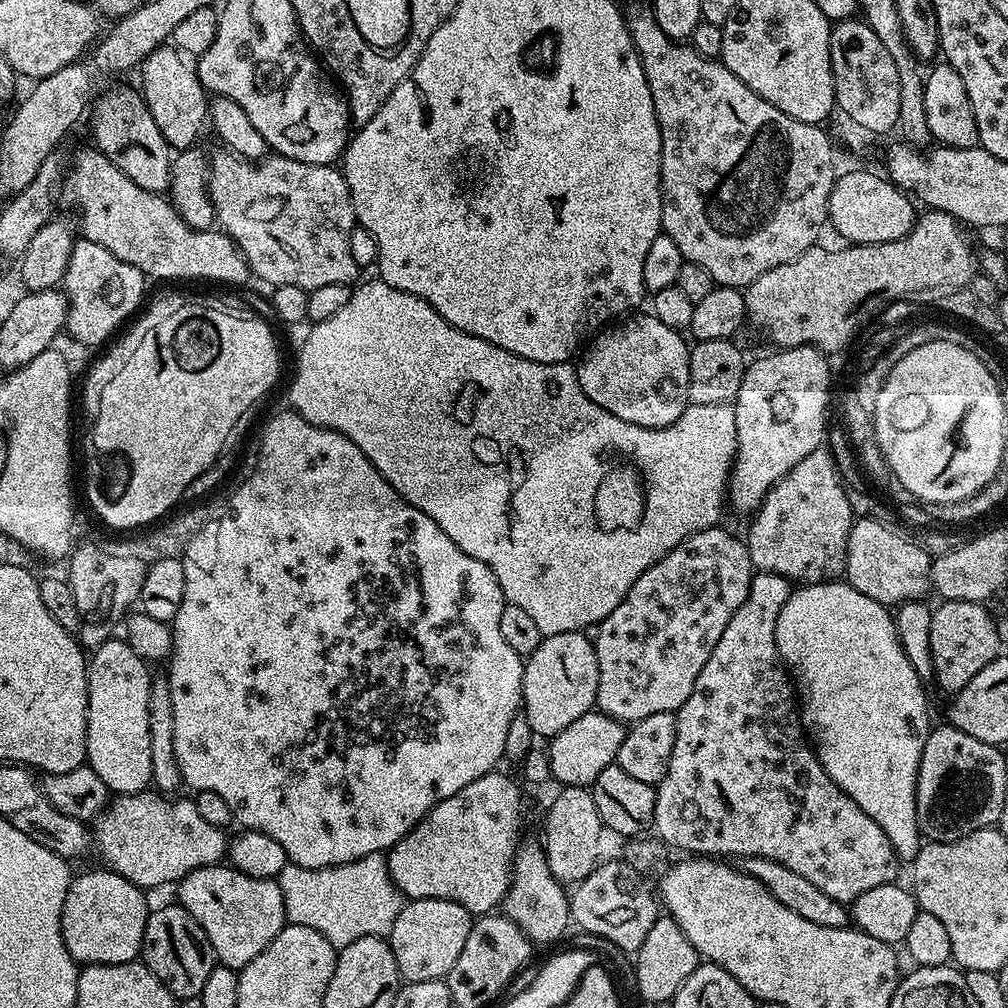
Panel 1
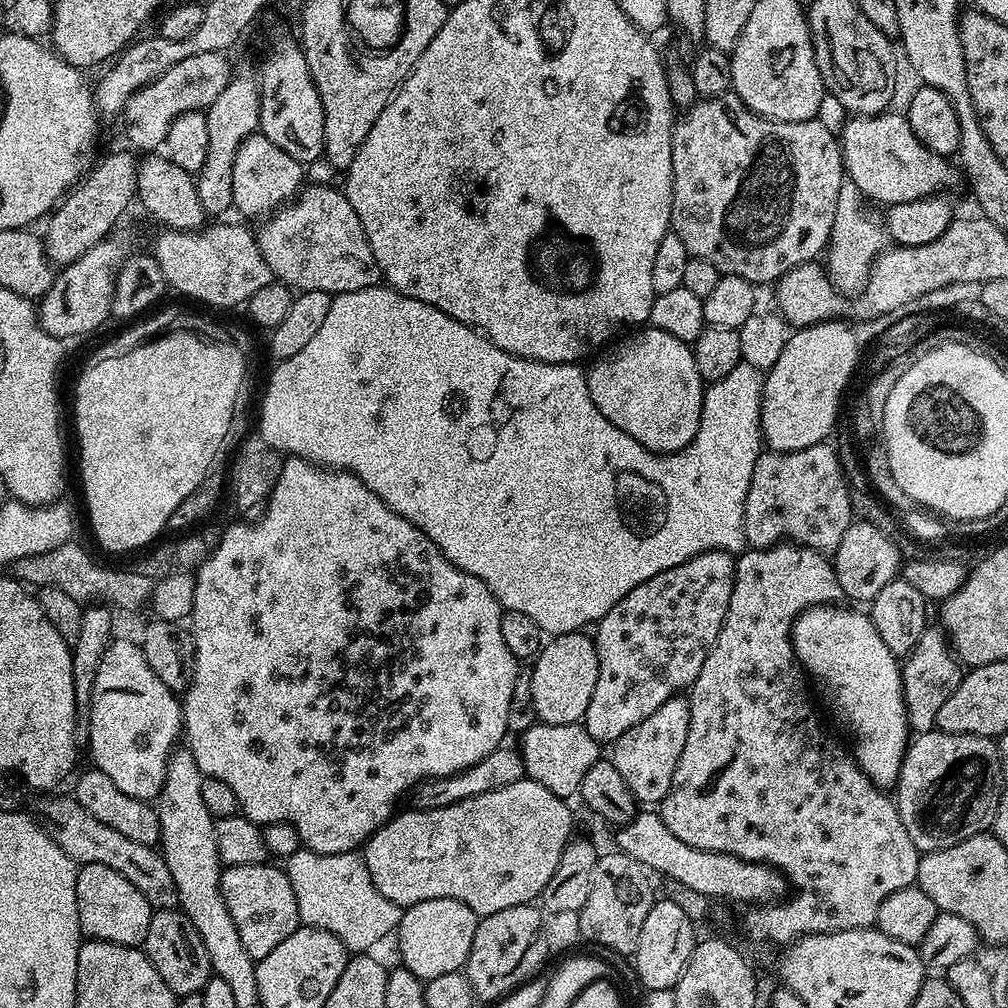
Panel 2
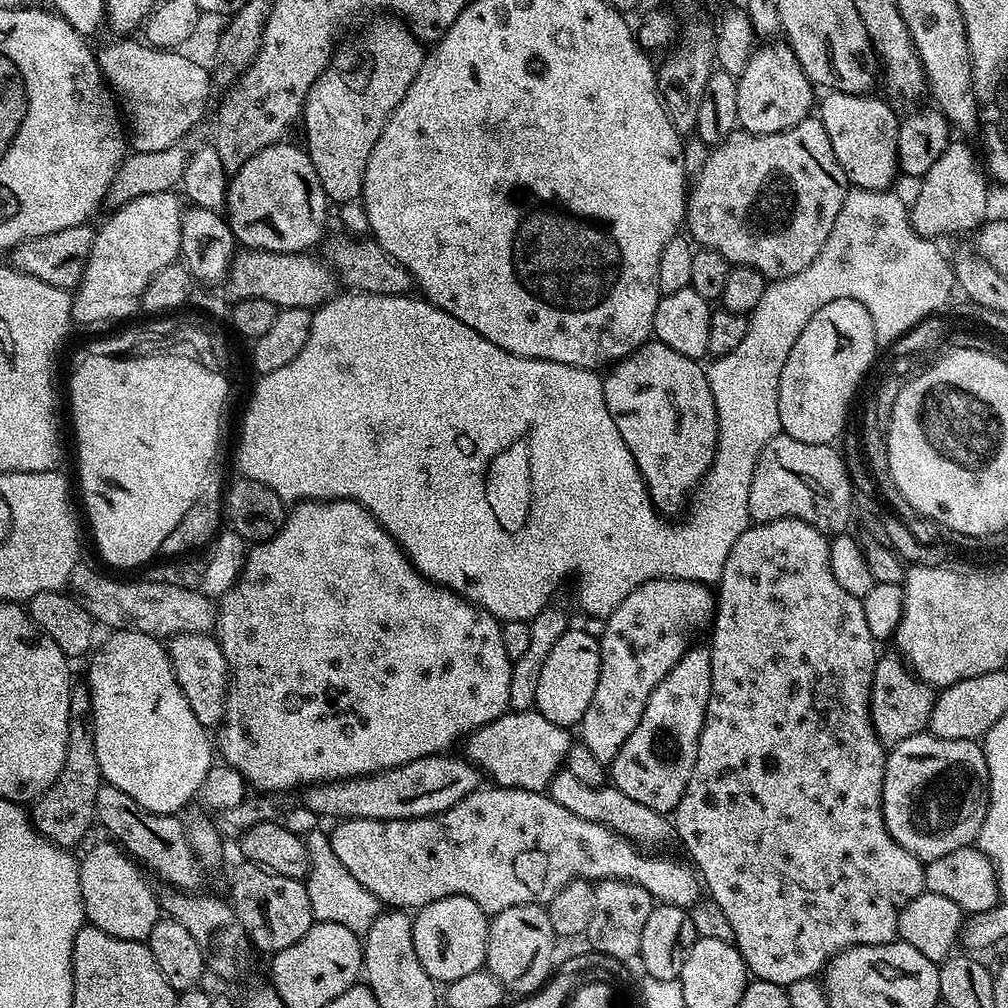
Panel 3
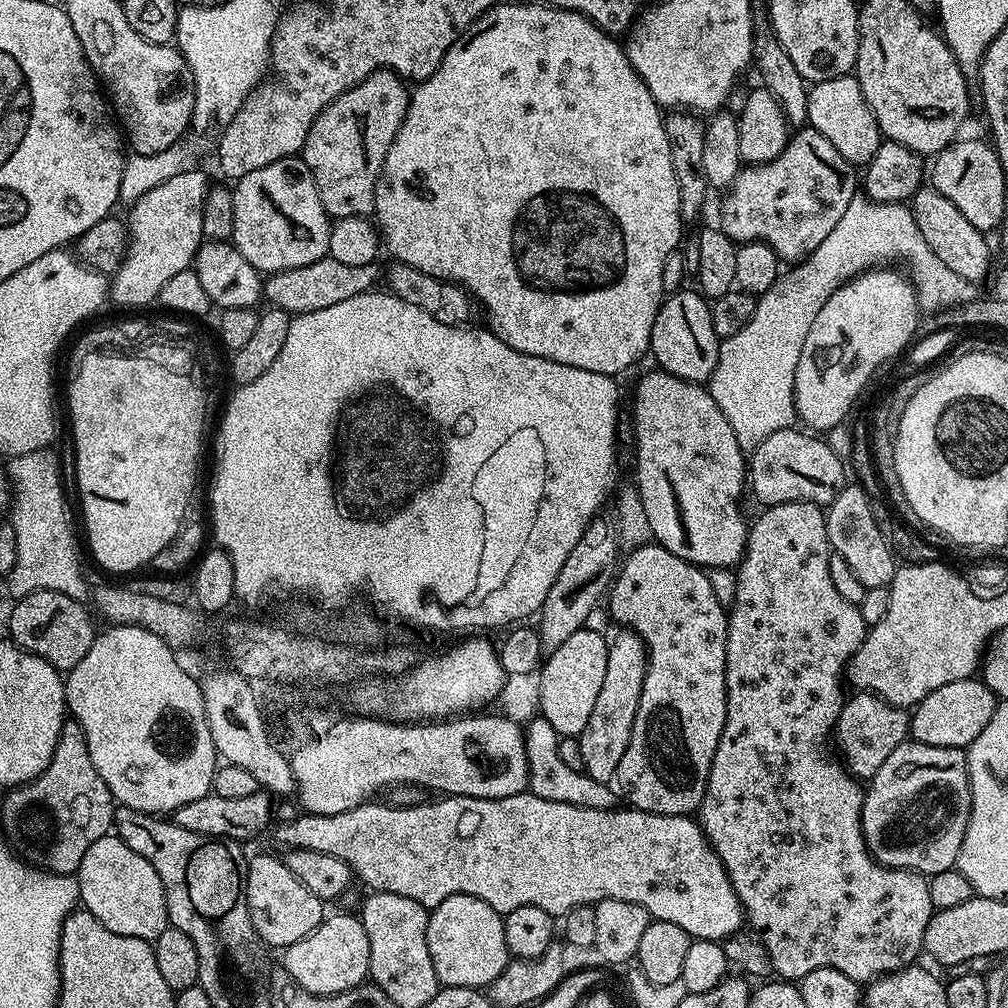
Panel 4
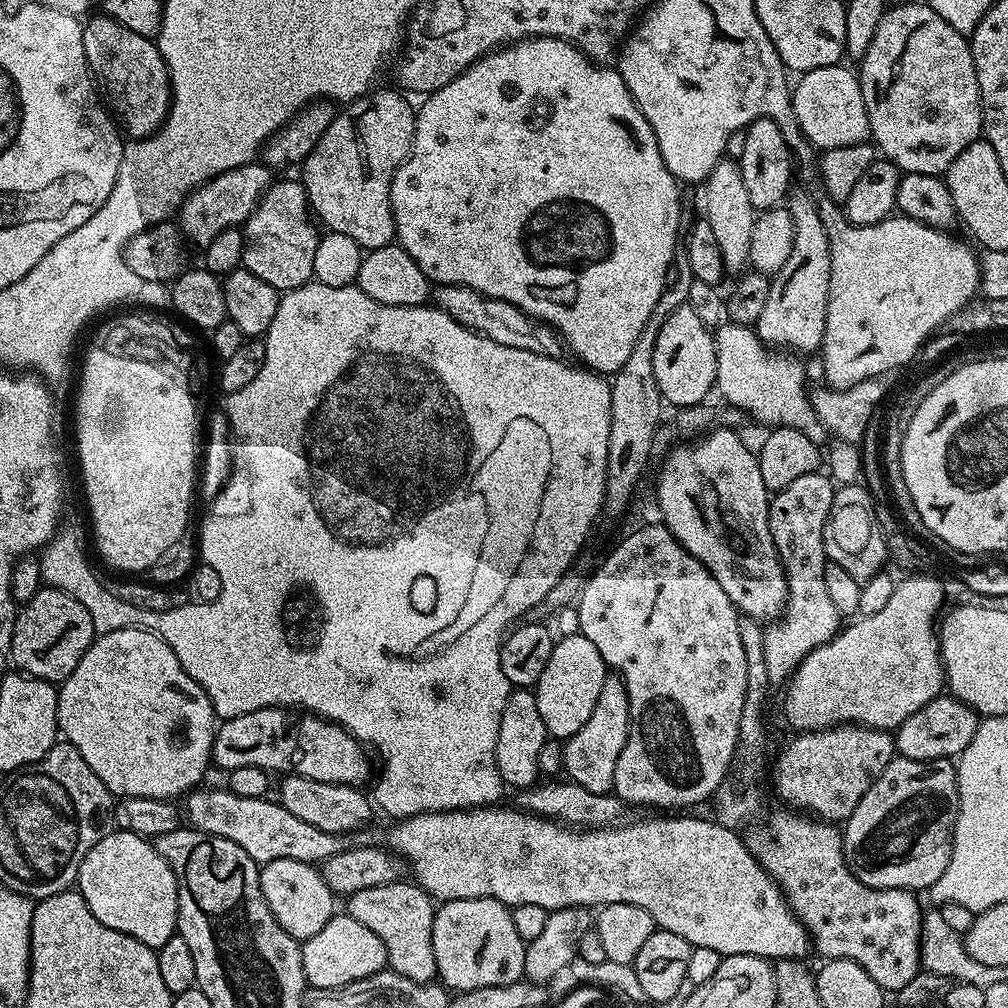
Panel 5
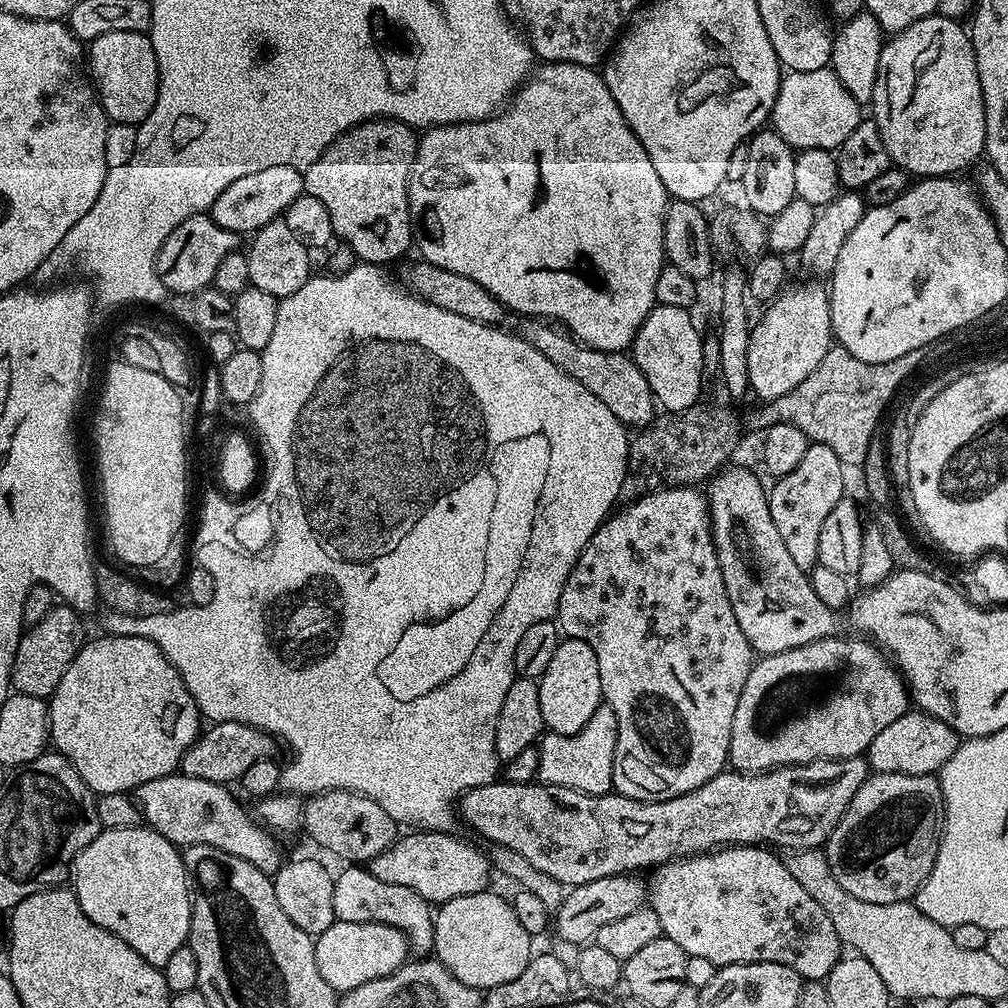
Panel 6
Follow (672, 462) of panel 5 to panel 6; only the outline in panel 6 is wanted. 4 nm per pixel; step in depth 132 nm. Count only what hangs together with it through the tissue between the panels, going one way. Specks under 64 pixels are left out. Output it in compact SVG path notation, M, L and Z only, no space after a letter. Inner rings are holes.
M725 467L707 481L706 495L708 519L712 521L712 541L722 570L722 582L726 582L726 594L730 598L730 606L734 606L734 618L738 618L738 626L742 626L742 634L746 634L746 642L750 642L753 653L773 656L837 635L837 613L830 606L825 606L818 594L814 594L809 573L794 563L794 558L790 558L782 537L774 527L766 484L764 488L763 482L750 469L732 467Z

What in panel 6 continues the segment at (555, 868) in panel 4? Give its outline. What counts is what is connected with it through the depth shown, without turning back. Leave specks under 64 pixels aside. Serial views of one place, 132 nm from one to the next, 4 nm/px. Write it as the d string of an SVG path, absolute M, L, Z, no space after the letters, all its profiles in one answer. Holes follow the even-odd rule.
M173 774L154 778L154 782L146 782L141 788L135 789L134 800L140 809L143 823L156 829L171 844L214 846L218 850L226 850L226 854L234 854L258 866L258 870L274 874L286 860L286 855L276 841L279 839L249 809L248 813L228 791L225 785L206 782L206 778ZM734 844L723 848L715 849L707 854L699 856L681 856L674 860L667 860L664 864L658 864L651 869L649 880L646 880L646 900L654 910L654 914L658 914L658 922L662 922L662 933L670 937L674 942L678 942L678 946L682 946L682 950L688 957L697 956L698 958L707 958L710 962L714 962L717 966L726 964L753 964L754 962L774 962L782 966L790 966L805 981L820 982L828 977L830 970L834 970L834 966L842 959L842 943L834 925L830 922L830 918L826 916L826 911L818 906L813 898L806 894L806 890L802 888L801 883L790 874L784 865L783 859L775 851L769 850L764 846L755 844Z

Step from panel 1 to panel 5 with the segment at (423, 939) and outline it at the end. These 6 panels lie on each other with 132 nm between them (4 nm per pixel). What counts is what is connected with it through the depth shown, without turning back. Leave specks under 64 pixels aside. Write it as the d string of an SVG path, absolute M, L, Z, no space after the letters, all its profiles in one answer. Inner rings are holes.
M490 898L445 900L435 909L432 937L439 983L453 993L469 992L486 986L506 986L524 976L526 941L518 938L518 929L514 927L514 918L507 904Z

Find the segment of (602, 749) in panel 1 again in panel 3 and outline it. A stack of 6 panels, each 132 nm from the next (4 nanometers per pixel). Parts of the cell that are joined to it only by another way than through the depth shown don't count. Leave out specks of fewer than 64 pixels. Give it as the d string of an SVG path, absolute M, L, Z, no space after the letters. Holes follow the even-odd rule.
M509 710L494 722L471 732L463 741L462 752L497 788L544 792L554 774L565 767L573 743L574 736L569 729L550 722L541 712Z

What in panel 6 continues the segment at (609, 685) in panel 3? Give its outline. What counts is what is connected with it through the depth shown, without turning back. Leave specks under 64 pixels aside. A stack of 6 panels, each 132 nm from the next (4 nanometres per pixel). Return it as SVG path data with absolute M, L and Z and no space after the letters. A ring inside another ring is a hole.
M600 703L594 710L594 718L578 730L578 734L559 736L557 732L541 735L538 741L540 757L538 758L538 774L536 780L541 784L566 786L570 790L578 790L586 794L601 796L613 791L614 750L618 746L618 718L614 718L614 710Z

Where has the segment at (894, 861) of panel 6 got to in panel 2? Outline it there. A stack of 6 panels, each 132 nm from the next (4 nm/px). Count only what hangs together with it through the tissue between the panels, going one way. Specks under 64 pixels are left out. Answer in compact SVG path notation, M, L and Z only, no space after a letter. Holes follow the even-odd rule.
M933 730L919 733L909 743L900 777L894 785L894 799L902 818L902 826L906 826L906 834L910 834L914 846L921 853L937 852L971 836L987 833L995 825L1000 805L1000 787L1004 783L1006 781L1002 778L1000 750L993 737Z

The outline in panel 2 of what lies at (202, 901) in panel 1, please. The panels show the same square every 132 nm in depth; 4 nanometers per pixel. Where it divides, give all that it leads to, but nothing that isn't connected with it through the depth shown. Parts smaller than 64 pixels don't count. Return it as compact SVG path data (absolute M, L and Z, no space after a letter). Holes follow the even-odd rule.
M272 862L254 866L227 865L220 874L220 889L226 910L230 910L234 926L238 926L238 938L242 938L242 946L246 946L246 954L250 954L252 960L266 958L274 946L279 946L294 934L296 928L301 927L298 902L283 867L275 868Z

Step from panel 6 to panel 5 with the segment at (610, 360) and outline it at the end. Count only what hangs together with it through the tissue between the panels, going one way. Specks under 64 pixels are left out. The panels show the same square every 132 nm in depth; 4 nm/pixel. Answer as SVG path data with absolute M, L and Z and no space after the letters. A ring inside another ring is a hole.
M465 284L439 285L434 292L434 304L471 332L490 338L490 342L498 342L502 346L514 346L518 350L530 350L534 354L542 354L555 360L565 355L566 345L556 329L551 328L543 320L533 320L521 308L510 302L487 296Z

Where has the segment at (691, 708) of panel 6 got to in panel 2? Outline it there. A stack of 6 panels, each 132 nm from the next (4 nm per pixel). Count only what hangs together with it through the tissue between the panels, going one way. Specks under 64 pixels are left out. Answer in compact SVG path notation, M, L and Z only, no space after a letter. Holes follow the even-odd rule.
M677 694L662 702L650 718L642 718L638 726L626 730L626 734L611 745L610 759L614 770L622 774L622 782L630 786L641 805L656 806L666 798L686 746L686 734L690 734L690 706L683 695Z

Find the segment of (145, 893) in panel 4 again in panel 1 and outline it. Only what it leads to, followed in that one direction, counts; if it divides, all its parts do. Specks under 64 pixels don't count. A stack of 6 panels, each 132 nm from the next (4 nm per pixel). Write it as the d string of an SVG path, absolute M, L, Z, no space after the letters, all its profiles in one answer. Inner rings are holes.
M111 870L100 872L84 872L75 877L68 886L66 902L62 906L62 938L66 942L66 950L77 965L90 964L125 964L136 960L141 955L144 946L144 931L148 921L150 903L145 889L119 876Z

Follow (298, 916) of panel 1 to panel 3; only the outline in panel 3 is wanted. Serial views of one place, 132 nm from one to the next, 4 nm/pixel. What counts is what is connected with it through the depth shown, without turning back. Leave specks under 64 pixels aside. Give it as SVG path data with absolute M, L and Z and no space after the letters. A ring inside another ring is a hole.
M327 831L312 832L306 837L306 843L310 857L306 887L313 921L338 922L338 926L346 926L346 930L354 930L357 934L368 932L382 911L379 898L370 894L370 890L366 890L366 886L362 886L362 882L358 882L358 878L354 878L354 874L350 874L342 862L338 862L338 854L334 854Z

